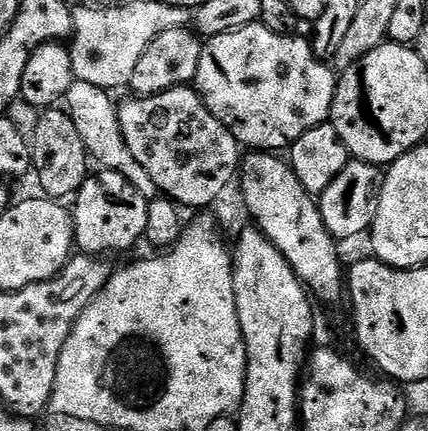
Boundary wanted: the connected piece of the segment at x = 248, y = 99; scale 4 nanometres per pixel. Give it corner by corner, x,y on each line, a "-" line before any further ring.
257,23
209,37
203,42
203,47
194,88
208,110
231,131
241,146
252,151
284,151
302,139
306,131
331,118
338,77
332,74
331,64
316,56
311,40
304,38
303,41
300,35
274,35
274,31

